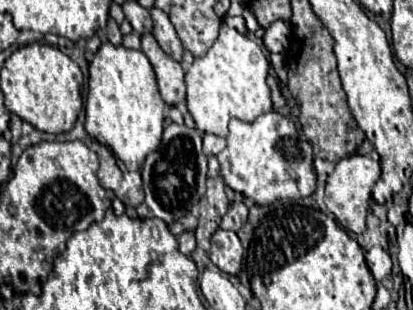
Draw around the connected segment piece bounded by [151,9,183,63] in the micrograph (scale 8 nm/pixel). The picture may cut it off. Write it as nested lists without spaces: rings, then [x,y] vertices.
[[[151,9],[151,17],[153,17],[153,35],[159,43],[159,47],[173,59],[173,61],[179,61],[183,59],[183,45],[181,45],[181,39],[177,37],[169,17],[165,17],[165,13],[161,13],[161,9]]]

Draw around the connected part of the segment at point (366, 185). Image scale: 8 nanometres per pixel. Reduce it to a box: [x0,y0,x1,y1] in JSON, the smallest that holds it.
[325,155,381,235]

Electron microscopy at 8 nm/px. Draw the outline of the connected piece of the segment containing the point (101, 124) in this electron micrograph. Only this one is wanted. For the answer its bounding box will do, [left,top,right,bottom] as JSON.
[85,43,165,171]

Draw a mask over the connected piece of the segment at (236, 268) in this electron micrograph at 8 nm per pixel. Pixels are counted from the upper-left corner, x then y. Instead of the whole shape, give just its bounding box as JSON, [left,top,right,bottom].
[211,229,245,275]

